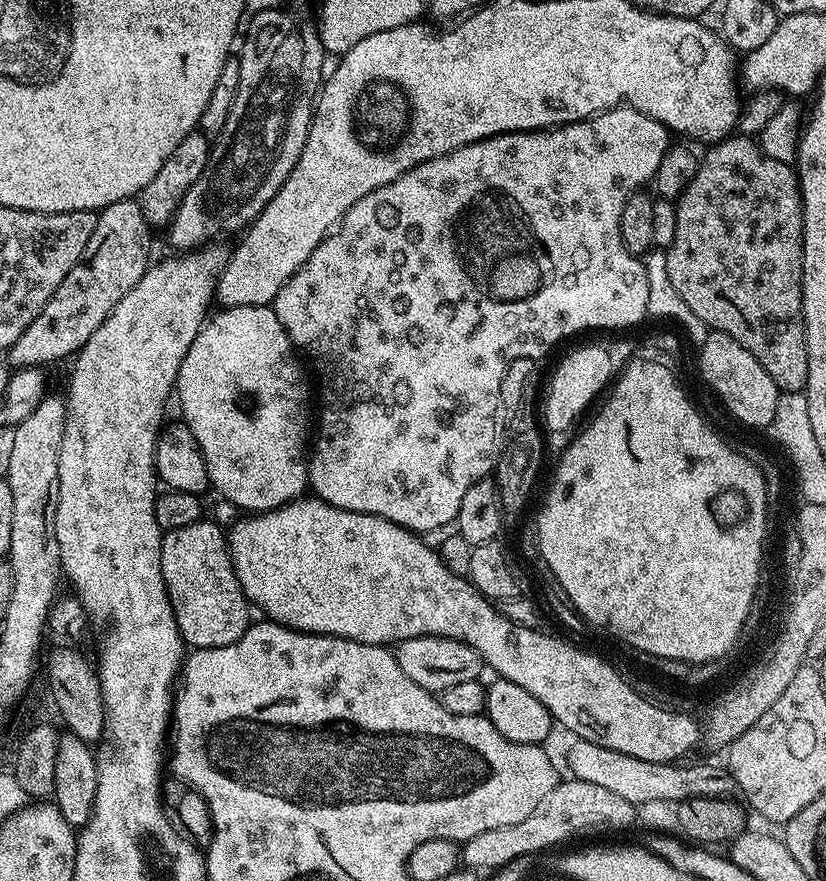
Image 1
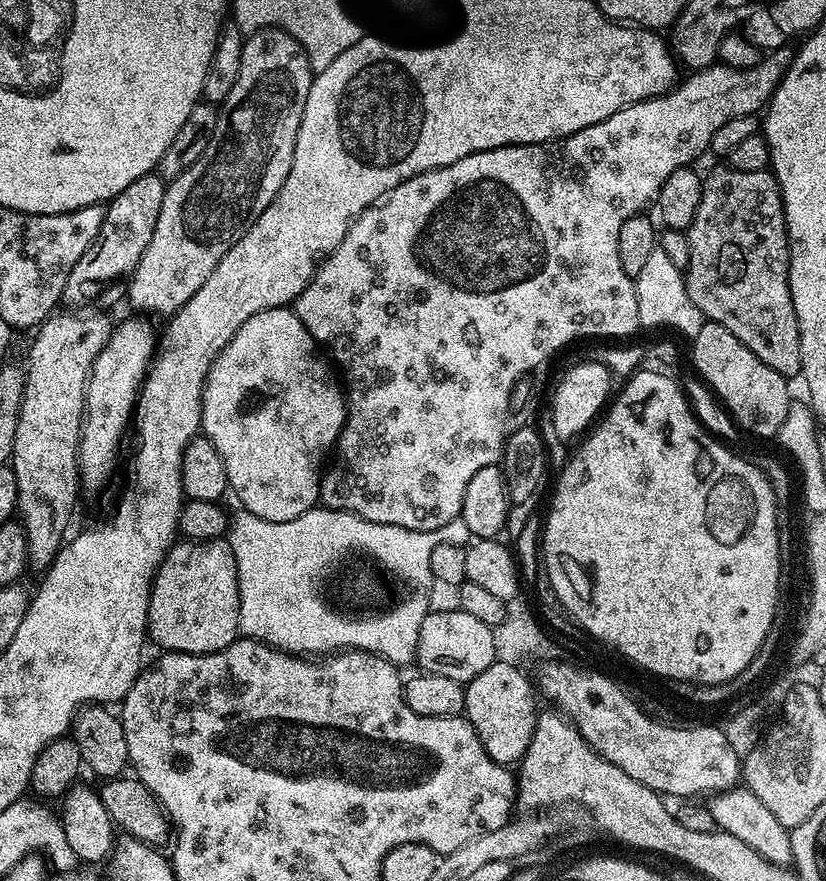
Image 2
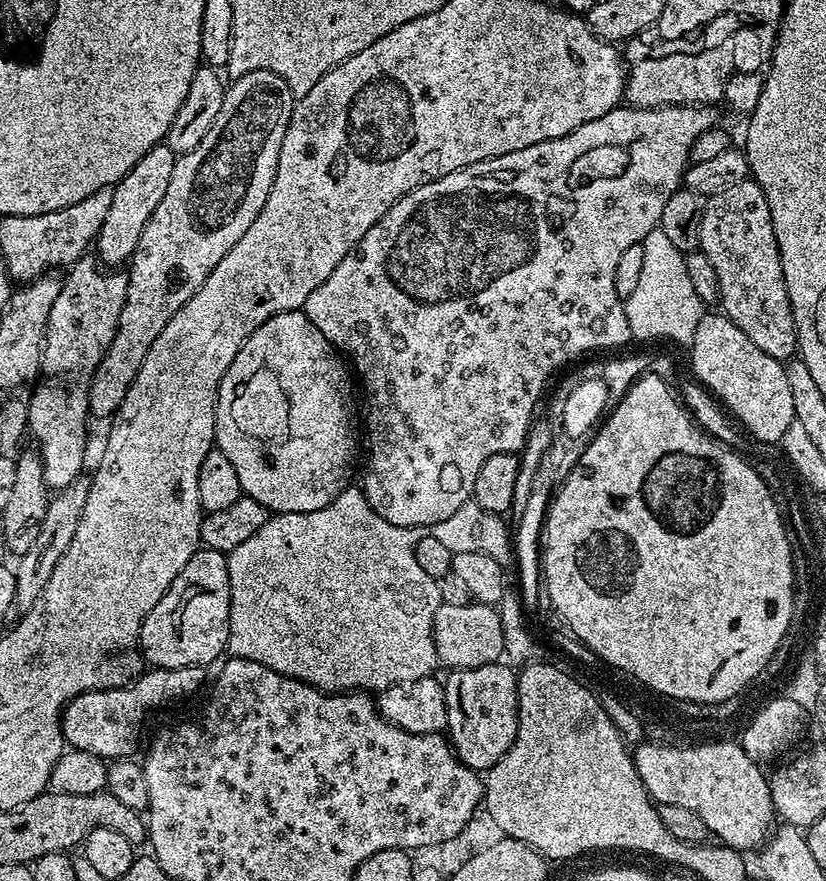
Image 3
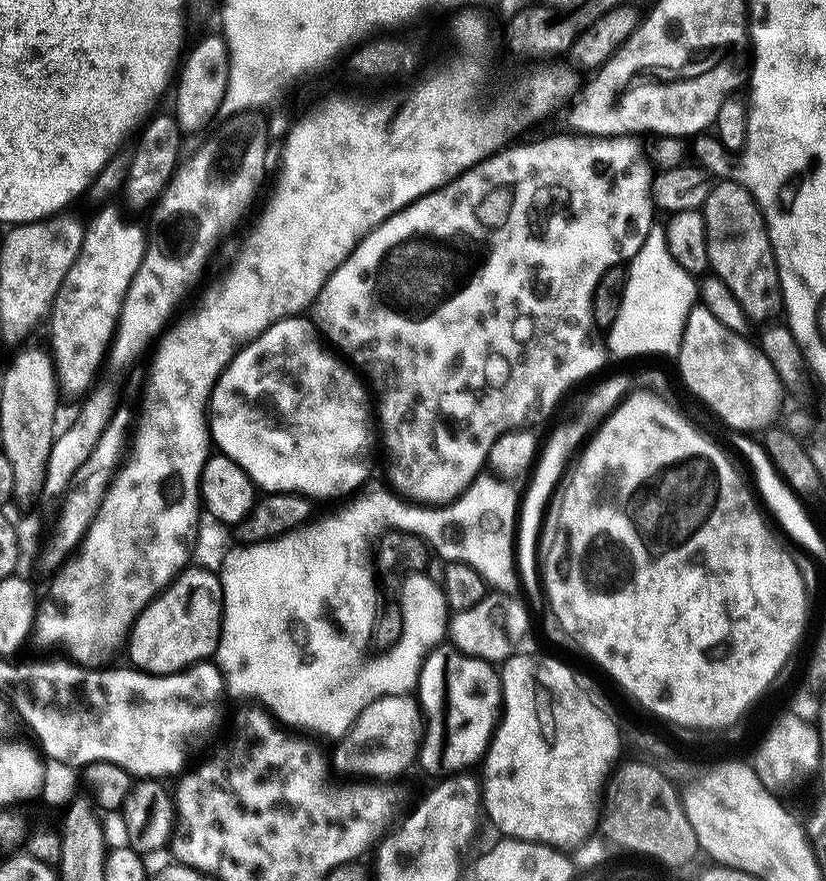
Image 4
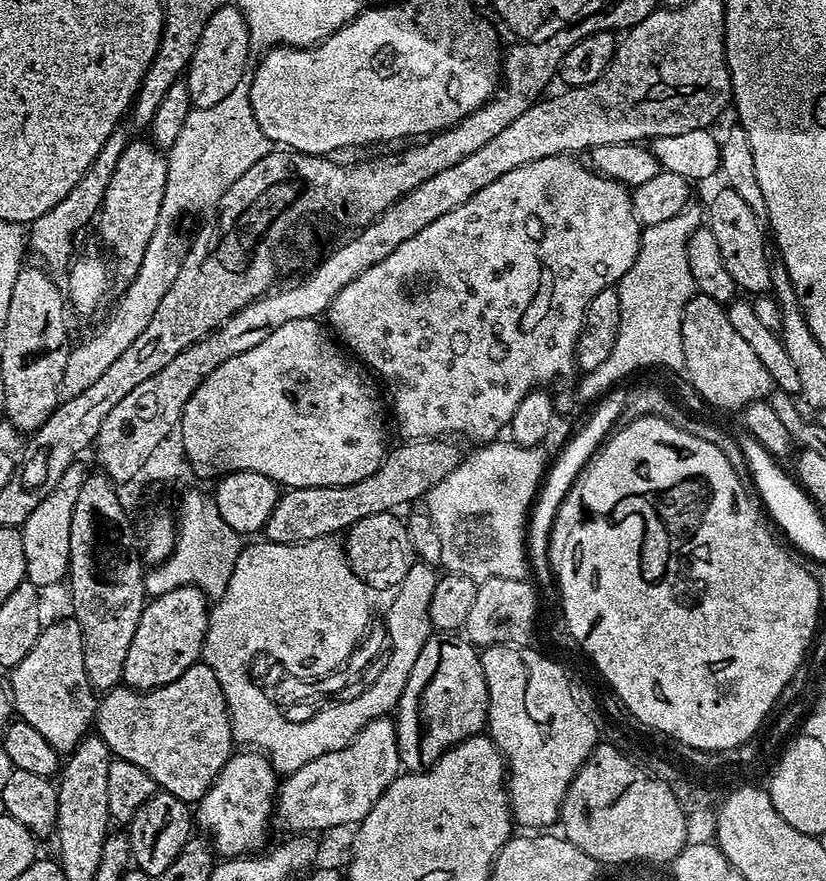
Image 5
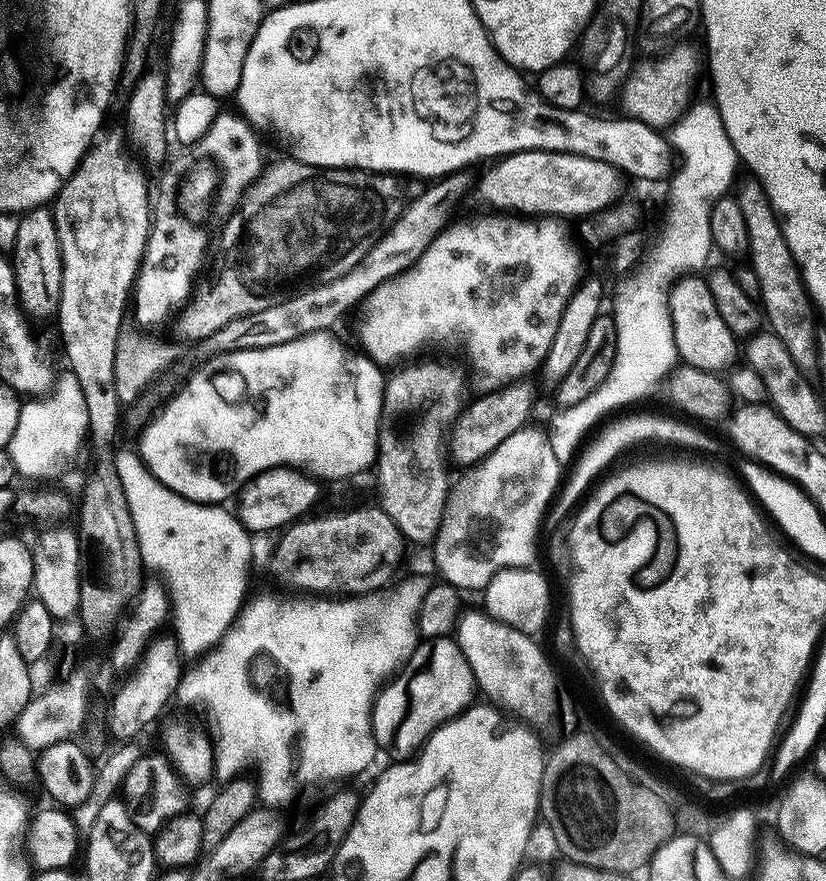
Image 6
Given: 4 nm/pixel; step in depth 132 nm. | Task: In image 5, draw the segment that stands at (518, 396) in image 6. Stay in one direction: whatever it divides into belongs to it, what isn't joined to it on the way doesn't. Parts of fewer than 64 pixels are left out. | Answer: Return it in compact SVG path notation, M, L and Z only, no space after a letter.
M412 438L389 451L378 470L366 478L346 486L310 486L281 491L270 516L266 518L262 536L270 544L301 544L323 536L347 533L362 518L383 512L395 513L396 508L427 494L431 488L445 483L452 471L461 467L462 455L455 443L444 438Z

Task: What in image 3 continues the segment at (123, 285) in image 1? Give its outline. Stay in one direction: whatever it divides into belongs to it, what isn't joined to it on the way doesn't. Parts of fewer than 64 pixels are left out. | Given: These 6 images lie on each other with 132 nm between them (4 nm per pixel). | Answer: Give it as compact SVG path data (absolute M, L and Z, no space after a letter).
M167 143L156 144L114 185L106 222L102 222L102 230L94 241L94 252L100 255L101 265L120 266L123 260L124 263L131 261L138 238L142 238L142 230L146 230L146 222L150 222L158 202L162 202L166 186L170 186L170 174L174 174L177 159L177 153L171 152Z

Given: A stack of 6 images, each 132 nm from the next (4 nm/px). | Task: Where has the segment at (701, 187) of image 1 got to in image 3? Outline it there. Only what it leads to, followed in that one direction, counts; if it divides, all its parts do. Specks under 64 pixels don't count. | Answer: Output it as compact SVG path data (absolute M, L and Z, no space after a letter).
M743 180L738 186L730 186L730 190L708 197L706 214L702 214L699 251L710 258L710 266L714 266L714 274L718 274L718 300L720 296L723 315L732 320L734 326L738 326L738 330L742 330L742 334L746 334L746 338L762 350L762 354L770 354L770 358L781 362L791 361L798 352L796 323L790 294L786 290L780 247L774 234L768 199L755 180Z

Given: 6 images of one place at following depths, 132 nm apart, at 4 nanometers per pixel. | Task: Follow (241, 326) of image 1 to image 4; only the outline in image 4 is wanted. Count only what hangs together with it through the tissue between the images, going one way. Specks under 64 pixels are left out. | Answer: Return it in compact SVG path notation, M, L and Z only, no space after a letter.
M297 314L288 316L284 320L275 320L258 339L250 341L240 349L236 353L236 357L225 366L224 373L220 375L212 391L210 440L215 447L216 444L220 447L217 449L223 455L229 456L235 464L242 466L242 470L252 479L252 483L256 485L257 489L263 490L265 493L295 492L297 496L311 498L313 501L315 501L314 499L332 500L335 496L348 498L369 479L367 476L368 463L372 460L372 436L374 440L374 412L370 407L370 392L365 381L351 367L344 368L345 361L339 355L334 354L333 349L325 343L315 323L311 319L303 320L304 318L303 315Z

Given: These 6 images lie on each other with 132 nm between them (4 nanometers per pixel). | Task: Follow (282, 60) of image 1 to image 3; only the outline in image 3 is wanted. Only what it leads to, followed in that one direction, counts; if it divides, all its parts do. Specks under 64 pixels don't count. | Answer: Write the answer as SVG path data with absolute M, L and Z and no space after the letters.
M270 70L245 71L237 76L240 77L233 84L227 85L222 110L218 110L218 118L214 118L214 126L210 126L206 138L202 138L193 152L185 152L177 159L174 174L170 174L170 186L166 186L162 202L158 202L150 222L146 222L146 230L142 230L142 238L138 238L138 246L130 261L132 269L126 272L128 298L118 318L118 330L90 382L89 413L96 415L97 412L108 418L122 406L126 390L130 390L150 346L154 346L154 338L166 330L166 322L170 322L170 318L174 318L180 307L200 289L214 266L226 258L230 246L250 230L250 222L254 222L262 206L266 206L270 186L276 181L282 138L286 138L288 123L292 120L294 97L288 83Z

